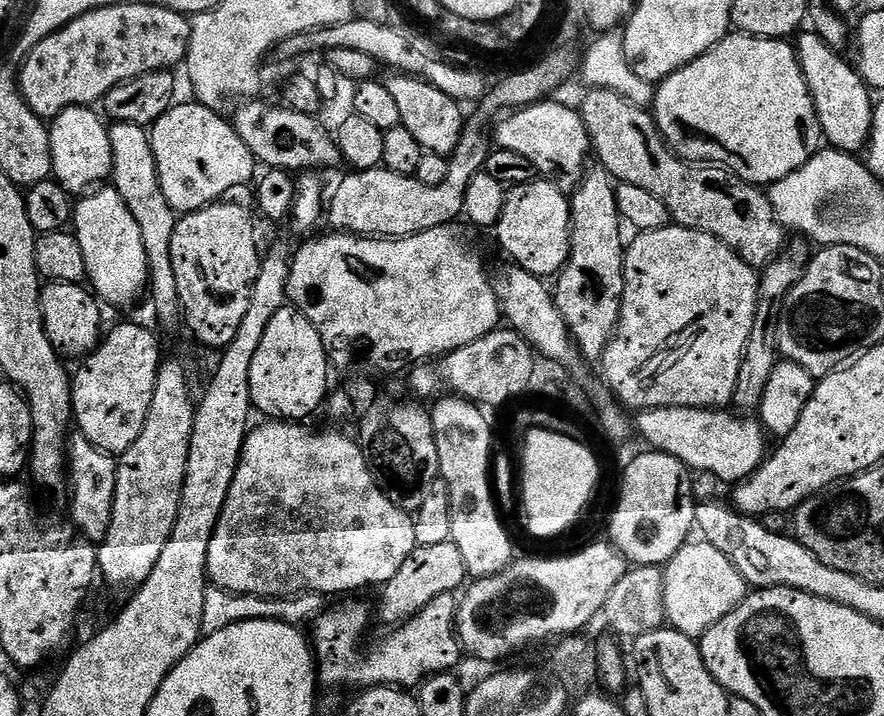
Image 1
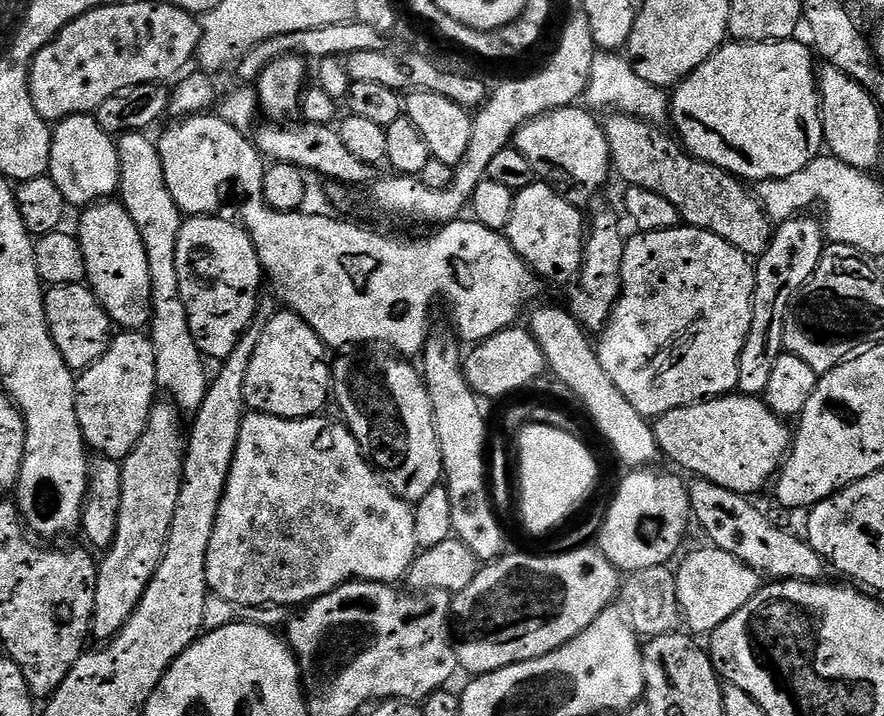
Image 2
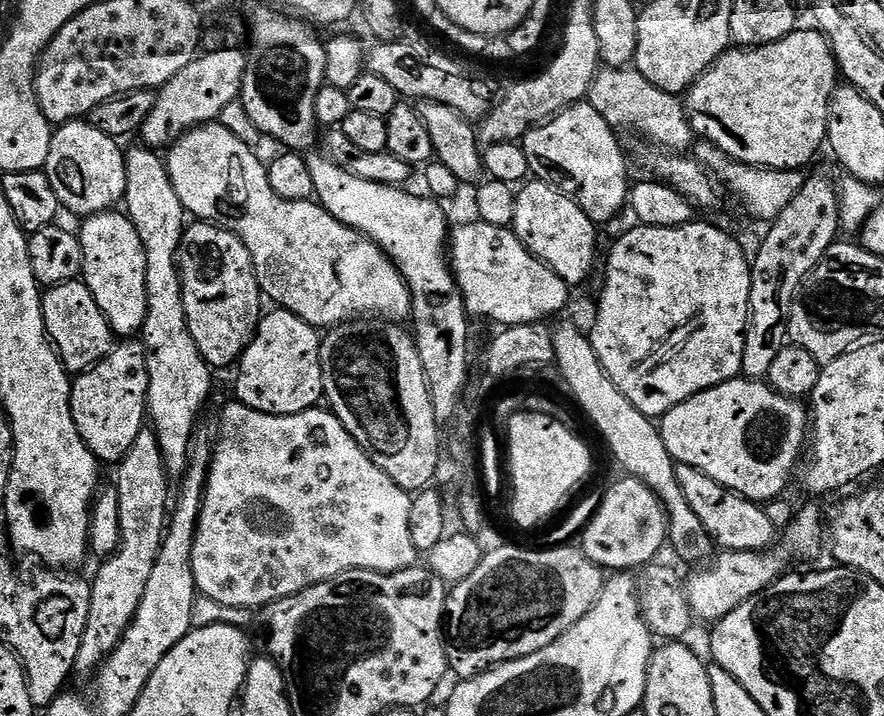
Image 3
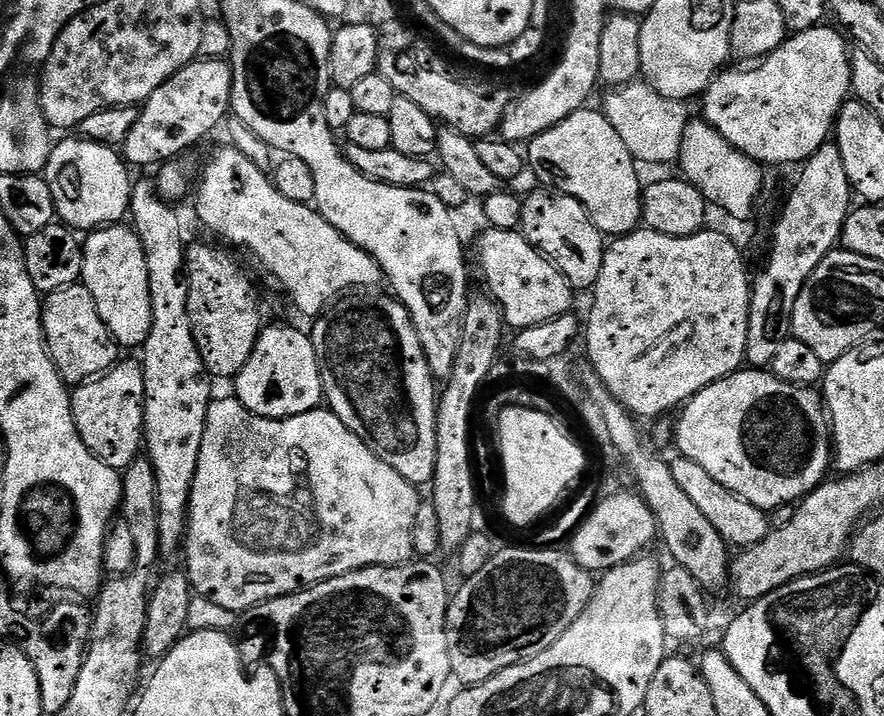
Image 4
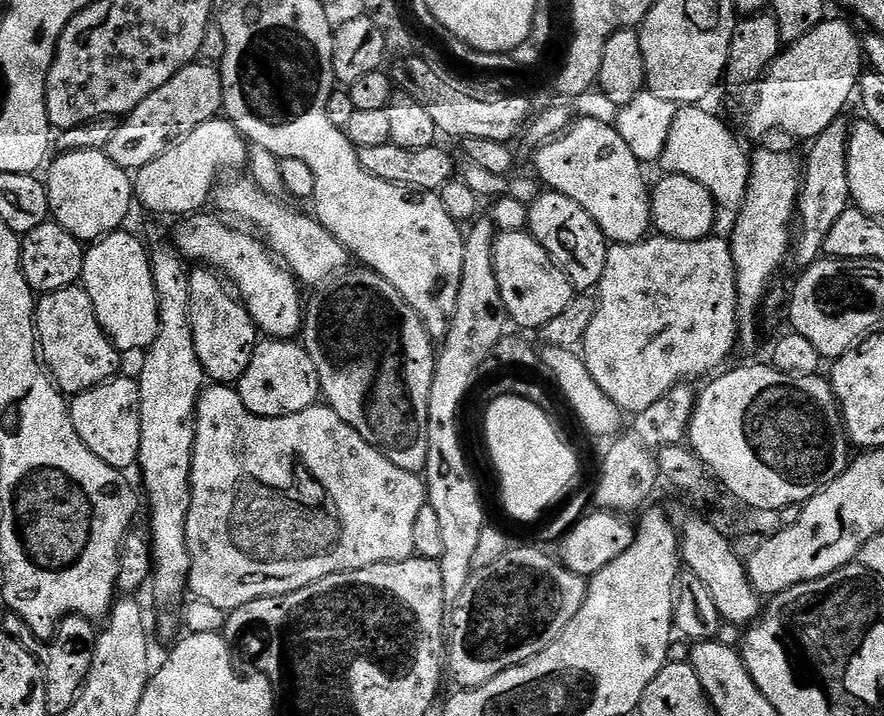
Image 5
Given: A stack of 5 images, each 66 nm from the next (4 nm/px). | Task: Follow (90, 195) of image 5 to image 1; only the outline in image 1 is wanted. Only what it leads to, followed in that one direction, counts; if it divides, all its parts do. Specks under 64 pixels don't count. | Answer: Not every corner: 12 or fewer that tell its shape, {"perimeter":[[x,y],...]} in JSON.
{"perimeter":[[88,106],[51,121],[52,176],[70,194],[111,177],[109,125]]}

